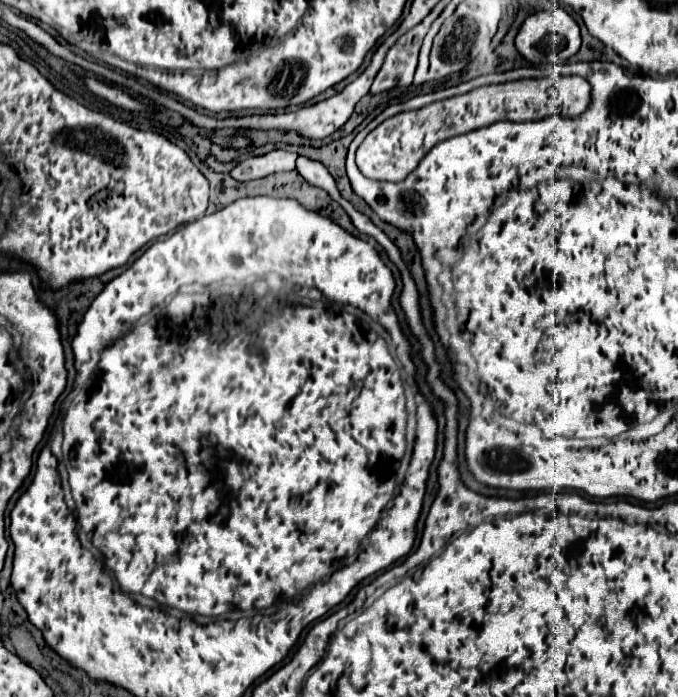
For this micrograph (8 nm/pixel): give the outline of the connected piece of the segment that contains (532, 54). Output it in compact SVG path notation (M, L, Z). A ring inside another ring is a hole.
M558 6L530 14L520 26L518 36L516 36L518 52L534 64L564 64L570 56L574 56L580 50L580 44L582 44L580 26L566 10Z

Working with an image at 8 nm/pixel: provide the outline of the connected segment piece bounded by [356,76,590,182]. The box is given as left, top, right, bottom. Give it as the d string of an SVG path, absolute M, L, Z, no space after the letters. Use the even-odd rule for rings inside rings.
M554 76L554 78L536 78L536 80L528 78L494 86L480 86L474 88L472 92L432 102L416 112L400 112L384 120L360 144L356 152L356 164L366 178L400 182L418 166L418 162L426 156L426 152L434 144L446 138L490 126L498 120L528 122L528 120L542 120L552 114L574 118L582 114L588 108L588 104L590 104L590 84L580 76Z

